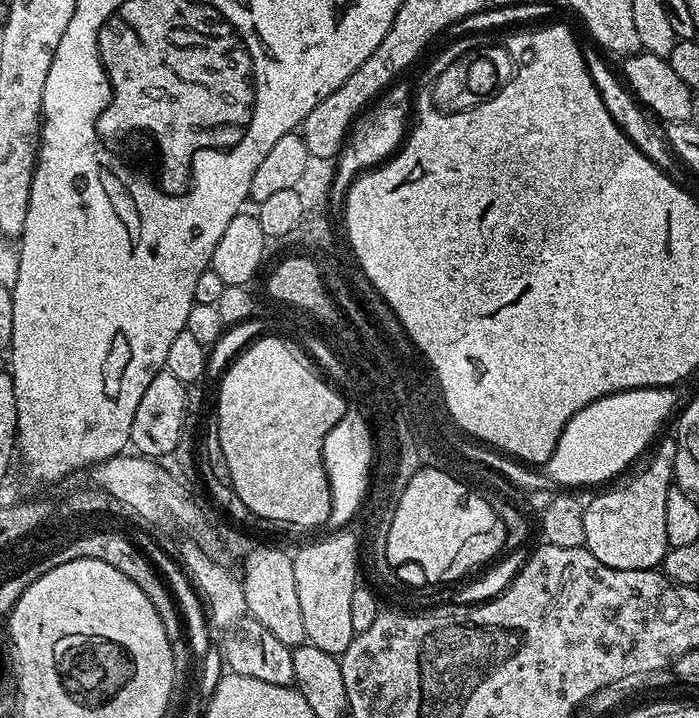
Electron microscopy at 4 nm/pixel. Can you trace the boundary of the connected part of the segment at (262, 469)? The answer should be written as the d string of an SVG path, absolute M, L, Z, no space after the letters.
M261 335L243 349L219 381L220 401L214 419L229 481L242 502L260 520L277 520L300 528L324 526L331 514L331 486L324 468L323 440L344 416L346 401L323 375L315 376L278 337L268 335Z

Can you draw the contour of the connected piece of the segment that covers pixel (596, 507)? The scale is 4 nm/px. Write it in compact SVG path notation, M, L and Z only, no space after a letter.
M672 438L660 442L655 445L656 453L648 468L642 469L629 484L612 488L584 504L584 543L594 558L606 566L618 570L655 569L668 553L666 498L674 480L677 442Z

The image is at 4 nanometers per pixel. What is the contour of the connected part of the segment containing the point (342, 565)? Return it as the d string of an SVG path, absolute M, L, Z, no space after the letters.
M329 531L329 536L298 549L292 556L294 586L298 586L298 607L302 610L307 643L337 658L344 655L356 635L350 605L358 587L356 563L360 560L360 552L356 549L356 536L350 531Z

